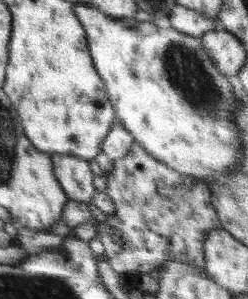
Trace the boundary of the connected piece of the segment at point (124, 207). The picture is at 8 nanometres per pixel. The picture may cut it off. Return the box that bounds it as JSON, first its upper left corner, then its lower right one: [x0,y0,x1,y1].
[96,141,222,276]

